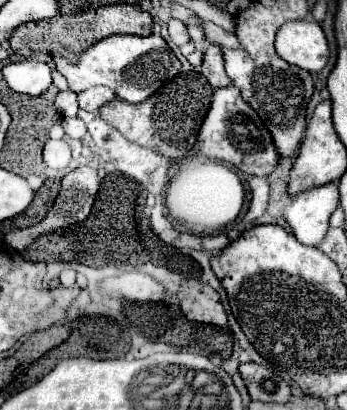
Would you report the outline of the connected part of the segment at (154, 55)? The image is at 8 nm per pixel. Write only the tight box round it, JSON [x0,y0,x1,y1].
[54,35,182,103]

